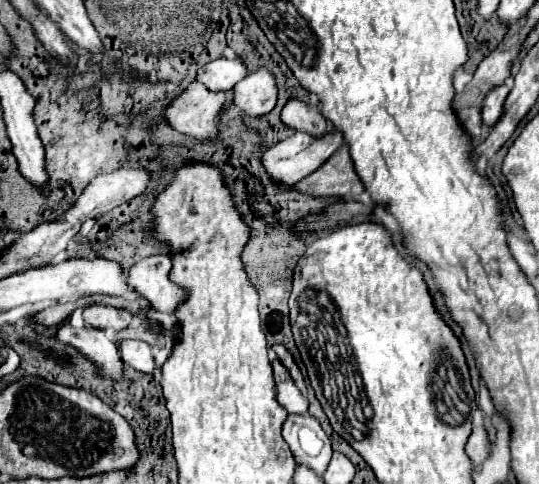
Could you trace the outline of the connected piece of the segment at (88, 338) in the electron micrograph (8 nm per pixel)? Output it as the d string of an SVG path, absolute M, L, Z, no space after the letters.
M65 321L57 327L57 339L75 347L85 359L89 359L103 379L115 383L125 379L125 367L117 355L117 347L111 343L105 331L73 327L69 321Z

